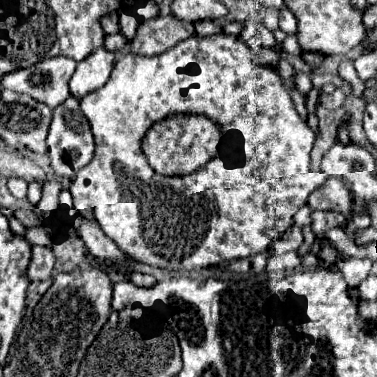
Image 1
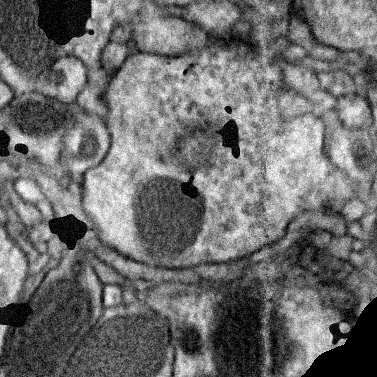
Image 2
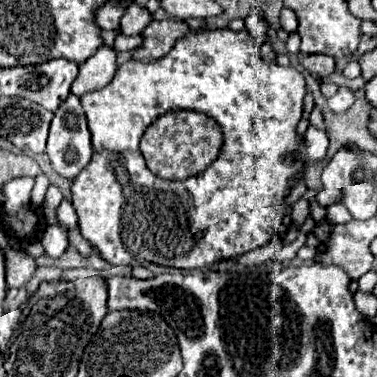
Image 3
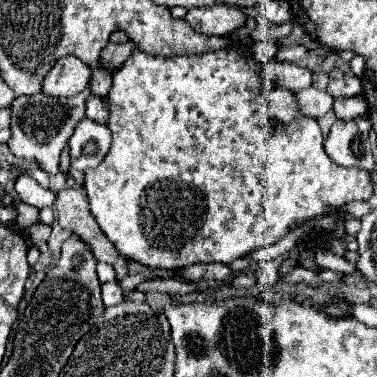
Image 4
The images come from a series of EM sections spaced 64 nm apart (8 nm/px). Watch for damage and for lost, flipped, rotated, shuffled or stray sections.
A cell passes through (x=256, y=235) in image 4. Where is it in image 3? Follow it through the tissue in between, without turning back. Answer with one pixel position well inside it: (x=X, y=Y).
(x=133, y=218)

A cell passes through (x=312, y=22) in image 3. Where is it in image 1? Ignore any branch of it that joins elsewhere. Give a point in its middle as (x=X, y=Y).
(x=328, y=24)

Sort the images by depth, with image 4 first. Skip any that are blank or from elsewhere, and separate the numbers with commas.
4, 2, 1, 3

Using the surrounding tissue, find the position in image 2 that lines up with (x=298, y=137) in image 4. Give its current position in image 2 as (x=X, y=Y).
(x=298, y=137)

